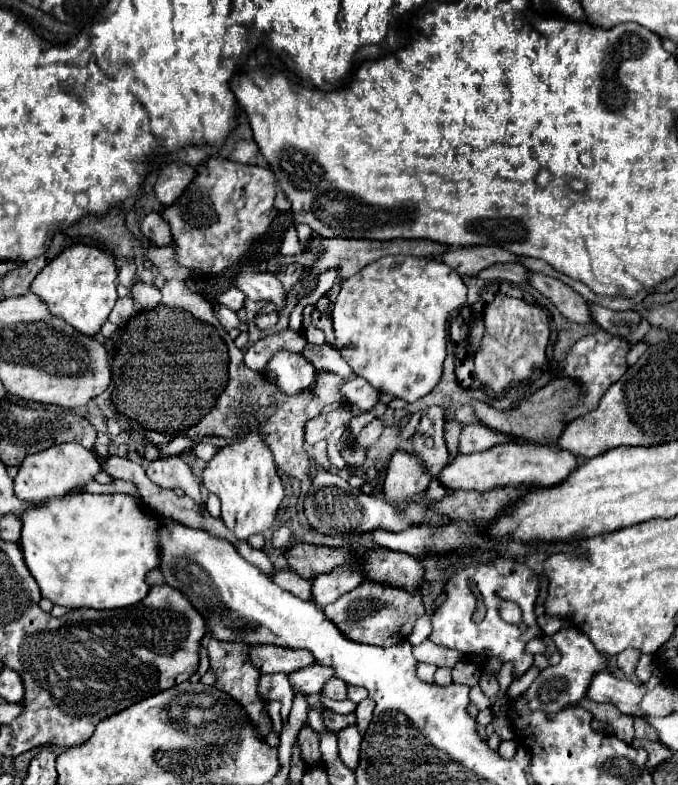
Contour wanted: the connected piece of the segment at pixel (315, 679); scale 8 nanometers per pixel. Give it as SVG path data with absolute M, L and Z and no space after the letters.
M307 666L305 670L295 670L289 674L289 684L295 692L303 692L305 696L321 692L323 684L333 676L333 670L327 666Z

